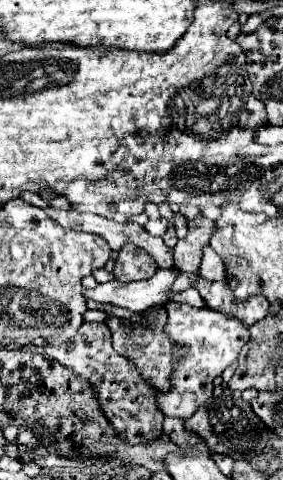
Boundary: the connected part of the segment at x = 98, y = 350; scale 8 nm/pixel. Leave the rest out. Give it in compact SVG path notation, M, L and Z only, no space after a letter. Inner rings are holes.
M84 323L80 331L74 335L74 339L66 345L52 345L50 343L36 346L27 345L26 349L33 352L47 354L53 359L58 359L64 367L70 367L72 371L82 371L82 377L90 383L98 405L102 407L102 413L106 415L108 423L114 427L118 439L122 443L152 443L162 437L162 413L156 407L154 401L154 389L144 383L138 369L128 361L126 357L118 355L112 349L112 341L106 335L100 335L96 331L96 323Z

